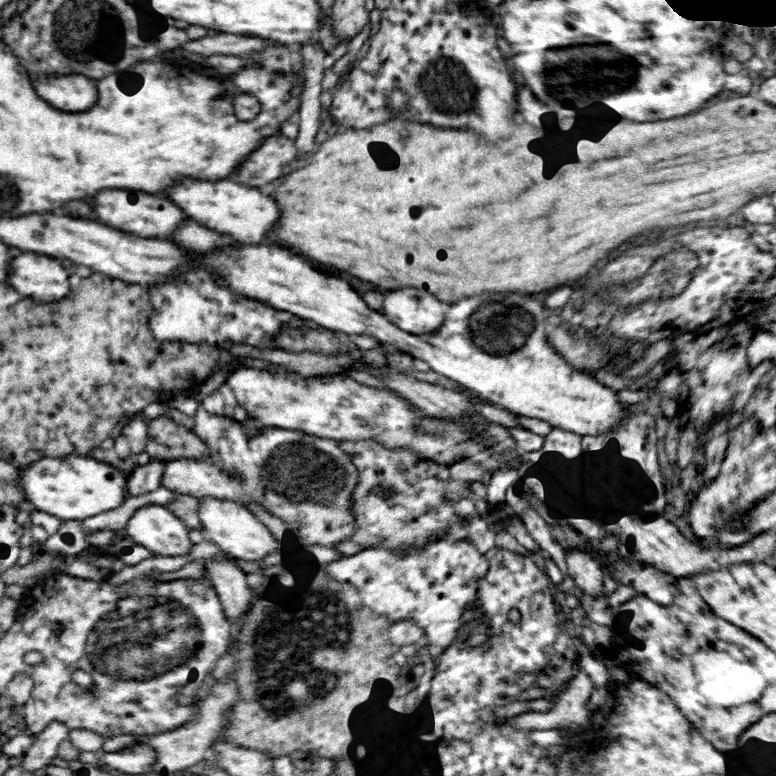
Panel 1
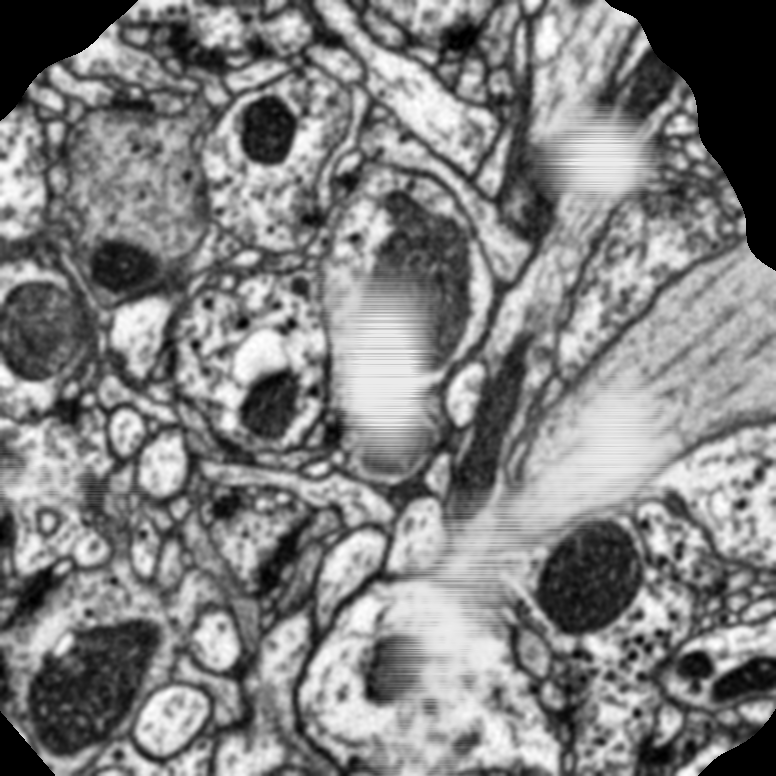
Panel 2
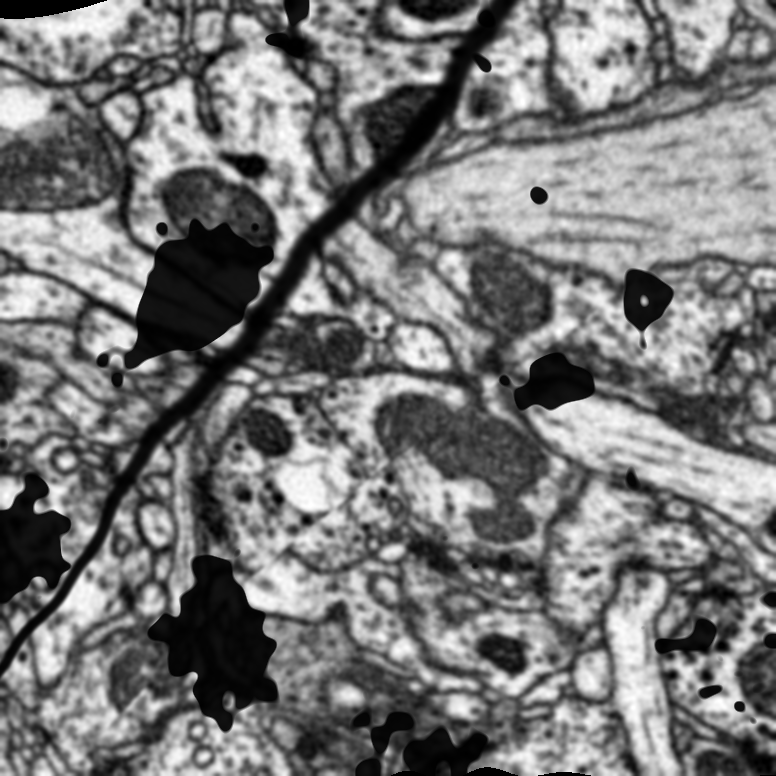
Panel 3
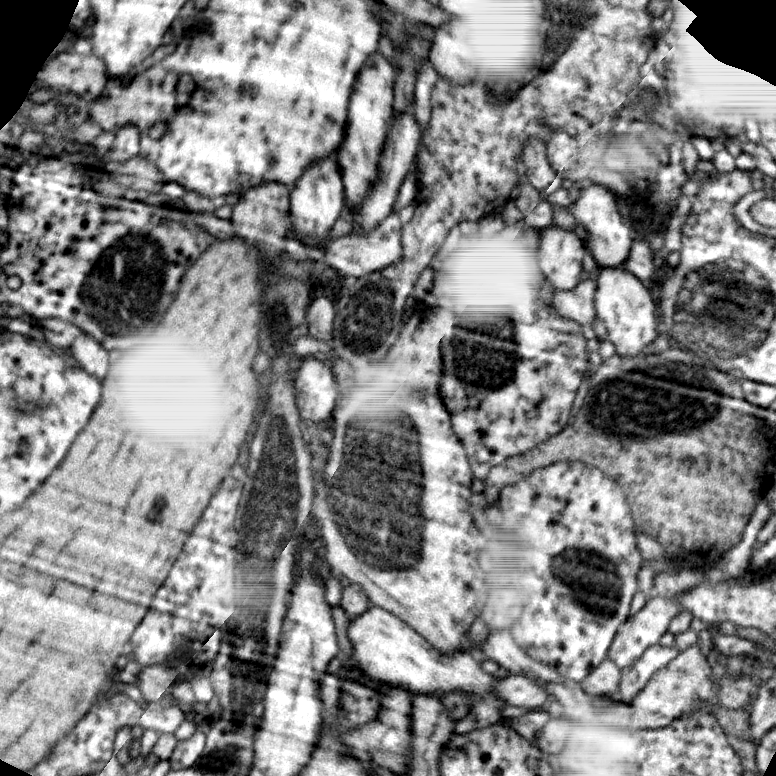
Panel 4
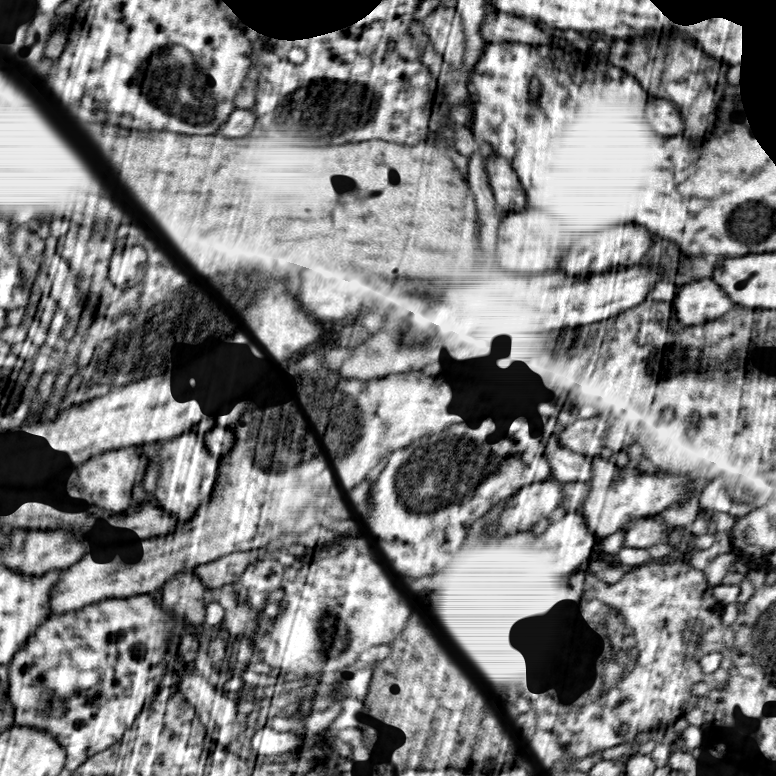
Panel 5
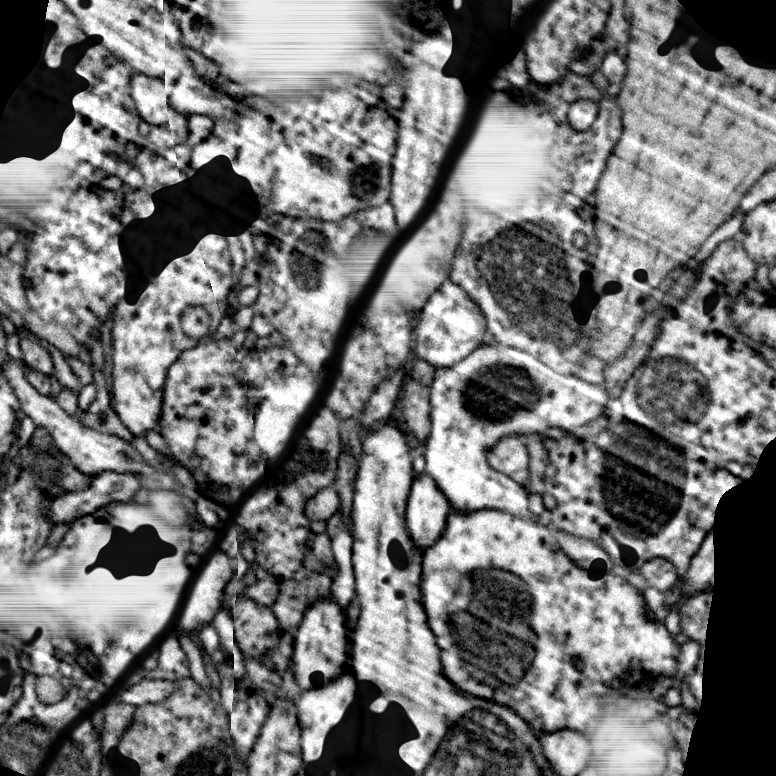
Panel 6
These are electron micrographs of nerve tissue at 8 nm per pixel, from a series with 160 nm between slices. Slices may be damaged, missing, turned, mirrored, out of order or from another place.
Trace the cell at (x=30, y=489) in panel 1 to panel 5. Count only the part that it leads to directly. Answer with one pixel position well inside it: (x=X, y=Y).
(x=619, y=495)

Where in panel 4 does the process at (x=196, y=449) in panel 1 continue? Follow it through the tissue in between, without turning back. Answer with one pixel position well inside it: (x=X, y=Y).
(x=539, y=173)

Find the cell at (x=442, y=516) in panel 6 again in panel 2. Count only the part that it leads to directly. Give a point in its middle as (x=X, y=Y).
(x=346, y=565)

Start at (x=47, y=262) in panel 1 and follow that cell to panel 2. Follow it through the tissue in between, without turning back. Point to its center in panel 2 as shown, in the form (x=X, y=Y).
(x=215, y=642)

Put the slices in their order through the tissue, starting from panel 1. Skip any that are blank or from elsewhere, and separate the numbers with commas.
1, 5, 4, 2, 3, 6

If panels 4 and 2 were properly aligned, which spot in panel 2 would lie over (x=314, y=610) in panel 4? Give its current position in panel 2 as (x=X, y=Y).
(x=519, y=213)

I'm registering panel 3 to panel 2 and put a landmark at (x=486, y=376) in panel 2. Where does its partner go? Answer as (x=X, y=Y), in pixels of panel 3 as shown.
(x=429, y=340)

